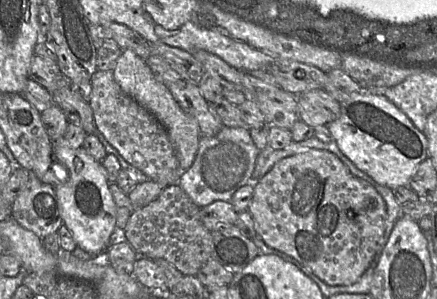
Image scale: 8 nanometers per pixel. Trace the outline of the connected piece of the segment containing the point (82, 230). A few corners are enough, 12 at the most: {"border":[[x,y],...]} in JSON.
{"border":[[53,142],[68,171],[63,223],[90,254],[110,247],[117,212],[107,172],[83,147]]}

